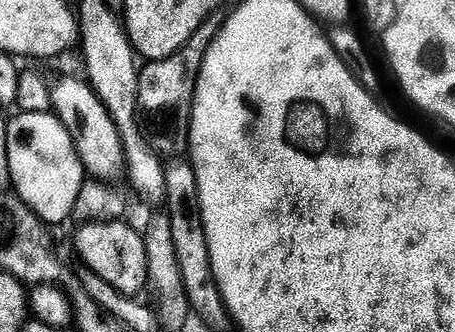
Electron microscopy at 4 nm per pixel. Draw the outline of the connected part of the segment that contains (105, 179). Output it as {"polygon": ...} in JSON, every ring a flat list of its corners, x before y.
{"polygon":[[64,77,56,81,51,91,53,112,75,140,75,150,86,176,102,183,115,183,111,181,124,176,125,158,121,135,109,111,86,80,79,77]]}

